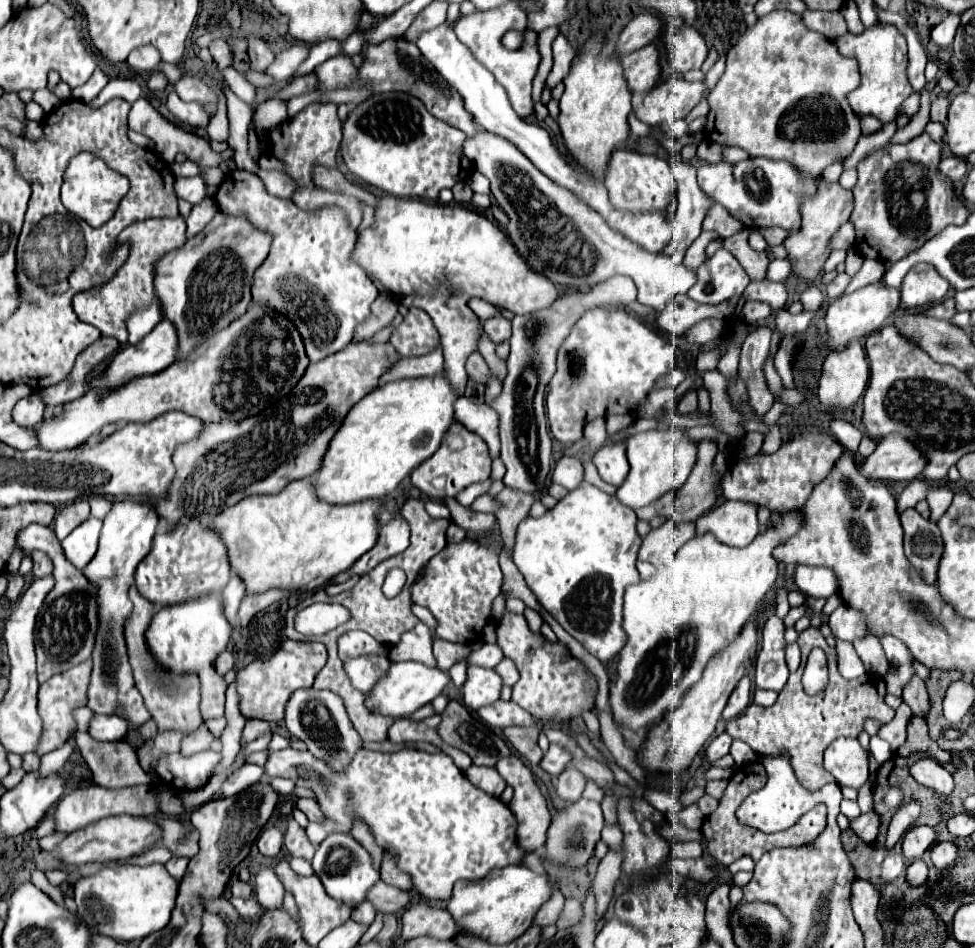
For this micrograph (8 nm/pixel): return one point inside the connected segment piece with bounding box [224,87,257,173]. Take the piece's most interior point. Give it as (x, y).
(239, 113)

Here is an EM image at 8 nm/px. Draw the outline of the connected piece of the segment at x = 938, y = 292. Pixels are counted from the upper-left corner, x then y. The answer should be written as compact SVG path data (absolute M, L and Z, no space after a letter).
M915 265L901 283L903 309L925 309L939 303L949 291L949 283L931 269L931 265Z

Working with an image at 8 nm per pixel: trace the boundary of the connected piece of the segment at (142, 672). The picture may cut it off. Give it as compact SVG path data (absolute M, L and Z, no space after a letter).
M135 587L129 589L129 597L131 597L135 609L127 621L125 637L127 637L129 661L133 667L137 689L145 701L147 711L151 713L151 719L155 721L159 733L179 731L183 735L189 735L203 723L203 719L199 717L199 679L195 675L173 675L165 669L159 669L159 665L155 665L155 659L151 657L147 643L145 643L145 629L153 617L155 607L151 607L149 601L143 601L143 597L139 597Z

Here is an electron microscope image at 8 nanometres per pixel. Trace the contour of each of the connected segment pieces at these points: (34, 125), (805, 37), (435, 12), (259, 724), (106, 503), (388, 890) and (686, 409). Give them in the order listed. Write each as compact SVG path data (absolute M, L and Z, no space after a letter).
M29 121L29 123L27 123L27 129L25 129L25 135L27 135L27 139L31 139L31 141L41 141L41 139L45 137L43 125L37 123L37 121Z
M771 11L763 17L757 19L757 23L753 27L747 27L735 45L731 45L729 53L727 53L727 69L723 73L723 77L717 81L717 85L713 87L711 95L709 95L709 115L707 115L707 125L705 125L705 137L713 143L721 143L721 145L737 145L741 149L745 149L751 157L767 157L767 159L785 159L791 161L797 169L803 169L809 175L821 175L825 167L843 161L857 145L857 139L861 137L861 127L859 127L859 119L855 115L855 111L851 109L849 101L847 101L847 93L851 93L853 89L857 89L861 83L859 77L859 65L857 59L853 57L845 57L839 53L839 49L835 47L835 43L829 37L823 37L817 31L811 31L805 27L803 17L799 13L791 13L791 11Z
M433 1L429 7L425 7L425 9L415 17L415 21L411 23L411 29L405 33L405 39L407 39L407 41L415 41L415 39L419 37L419 33L441 25L441 23L445 21L447 7L449 7L447 1Z
M247 719L247 725L245 725L245 729L243 729L241 743L243 743L243 745L245 745L245 743L251 743L251 741L259 739L261 735L265 735L269 729L271 729L271 725L269 725L269 723L265 723L265 721Z
M89 497L89 503L91 503L91 515L97 519L105 519L105 515L113 505L107 497Z
M377 881L367 891L367 901L371 901L377 911L399 915L411 903L411 895L407 891L395 889L393 885L387 885L383 881Z
M691 391L691 393L687 393L687 395L681 399L681 403L677 405L677 411L679 411L681 415L689 415L689 413L695 413L695 409L697 409L697 393Z

